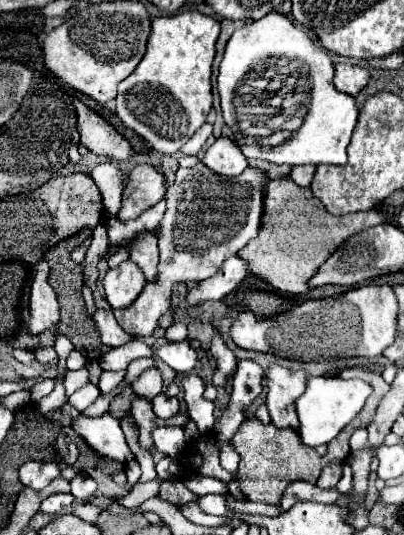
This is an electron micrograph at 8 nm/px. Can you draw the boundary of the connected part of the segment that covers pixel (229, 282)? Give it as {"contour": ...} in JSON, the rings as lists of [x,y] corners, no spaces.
{"contour":[[[229,257],[225,265],[209,279],[201,281],[197,289],[189,289],[187,301],[189,305],[199,305],[201,301],[219,301],[225,295],[233,293],[251,273],[247,271],[247,263],[241,257]]]}

